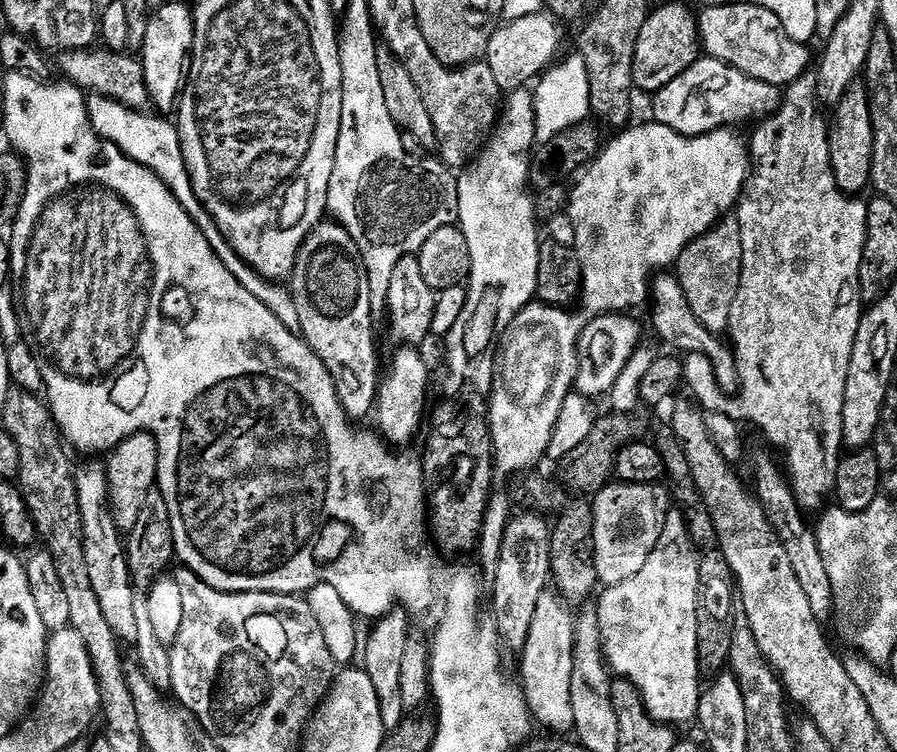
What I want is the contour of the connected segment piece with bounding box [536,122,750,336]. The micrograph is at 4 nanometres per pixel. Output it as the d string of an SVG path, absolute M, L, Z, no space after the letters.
M647 123L642 125L641 128L629 127L617 135L621 135L617 140L612 140L609 144L607 141L603 145L600 155L588 165L583 175L575 181L575 184L577 183L576 189L573 190L572 197L568 200L566 215L572 220L574 234L577 235L574 249L577 260L581 264L582 289L576 307L571 312L559 312L553 307L536 302L536 312L548 312L548 328L576 328L576 335L580 336L588 324L592 323L595 318L603 316L604 313L631 313L631 308L636 308L643 300L645 303L649 299L650 285L653 282L654 274L659 273L661 270L671 269L675 265L677 258L682 254L682 250L686 250L688 244L710 231L714 225L719 224L722 218L727 217L737 207L740 194L744 191L744 185L748 183L750 175L750 148L746 140L743 140L736 133L739 131L727 127L720 128L716 132L711 132L705 136L680 136L674 130L670 130L661 124Z

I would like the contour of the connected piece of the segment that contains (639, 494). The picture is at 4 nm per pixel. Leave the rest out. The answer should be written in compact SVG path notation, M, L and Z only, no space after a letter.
M612 482L601 489L591 501L593 510L592 551L595 552L597 578L604 586L625 584L642 566L658 546L662 511L657 489L651 484L625 484Z

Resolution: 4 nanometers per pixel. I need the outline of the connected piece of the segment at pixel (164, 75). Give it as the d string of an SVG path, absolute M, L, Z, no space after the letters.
M187 3L164 4L156 13L151 13L142 51L144 77L148 87L148 99L156 104L157 113L175 113L188 79L188 69L192 66L194 46L194 18Z

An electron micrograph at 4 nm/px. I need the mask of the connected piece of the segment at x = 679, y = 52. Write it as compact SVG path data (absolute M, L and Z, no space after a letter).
M664 4L660 9L649 11L646 22L642 26L642 34L638 34L638 46L634 46L634 66L632 67L632 83L647 94L662 90L678 74L685 72L701 55L698 20L684 4Z

